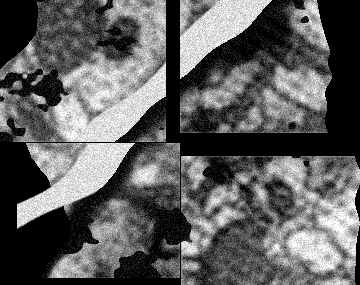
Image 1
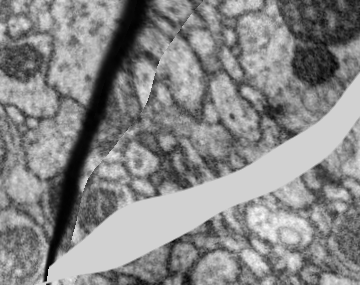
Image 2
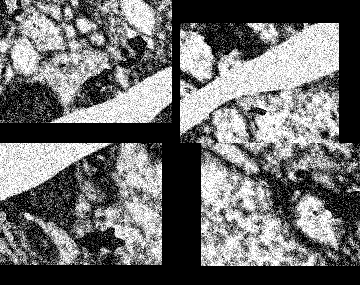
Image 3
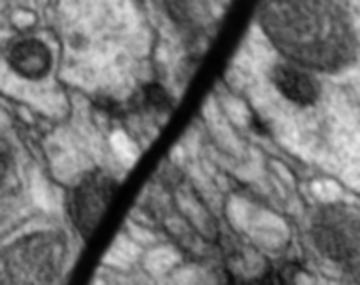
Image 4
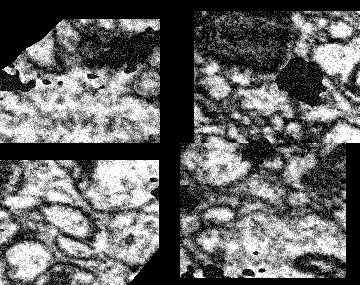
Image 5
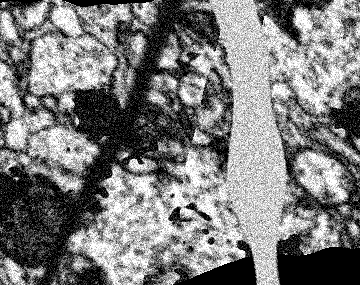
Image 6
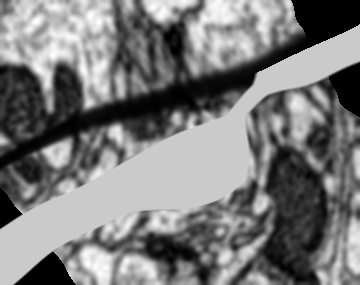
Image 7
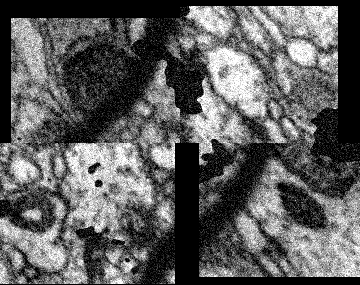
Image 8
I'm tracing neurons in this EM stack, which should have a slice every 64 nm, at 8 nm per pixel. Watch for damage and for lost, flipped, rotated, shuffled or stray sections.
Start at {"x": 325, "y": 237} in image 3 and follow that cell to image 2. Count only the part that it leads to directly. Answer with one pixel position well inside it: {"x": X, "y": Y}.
{"x": 286, "y": 228}

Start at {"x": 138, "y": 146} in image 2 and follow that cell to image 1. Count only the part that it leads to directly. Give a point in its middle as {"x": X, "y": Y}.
{"x": 225, "y": 191}

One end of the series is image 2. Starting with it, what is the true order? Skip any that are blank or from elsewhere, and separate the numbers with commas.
2, 4, 1, 8, 7, 5, 6, 3

